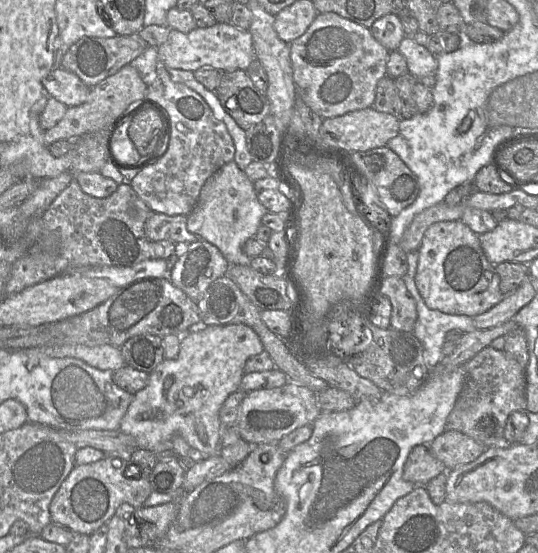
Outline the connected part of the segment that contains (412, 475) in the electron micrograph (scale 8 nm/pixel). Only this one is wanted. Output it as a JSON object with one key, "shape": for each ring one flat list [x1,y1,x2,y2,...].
{"shape":[[417,445,410,451,404,465,403,479,425,486,431,479,447,471,445,465,429,450,428,445]]}

